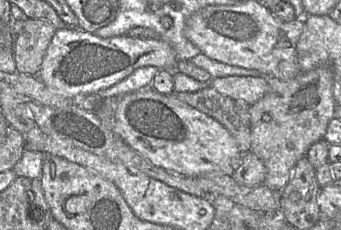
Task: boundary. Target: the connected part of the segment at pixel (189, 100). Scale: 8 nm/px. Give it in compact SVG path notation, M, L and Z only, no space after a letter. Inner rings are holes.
M209 85L196 92L173 91L170 95L217 120L231 133L242 153L250 151L250 105L245 101L222 95Z

